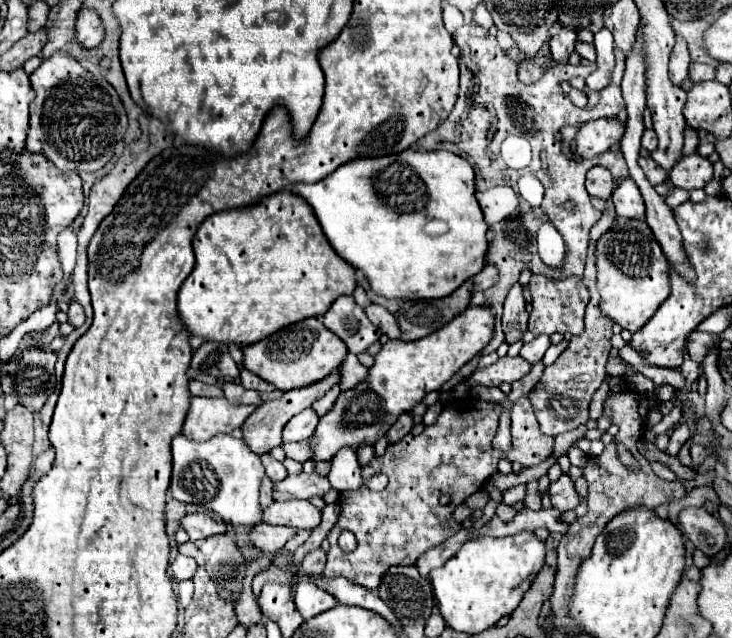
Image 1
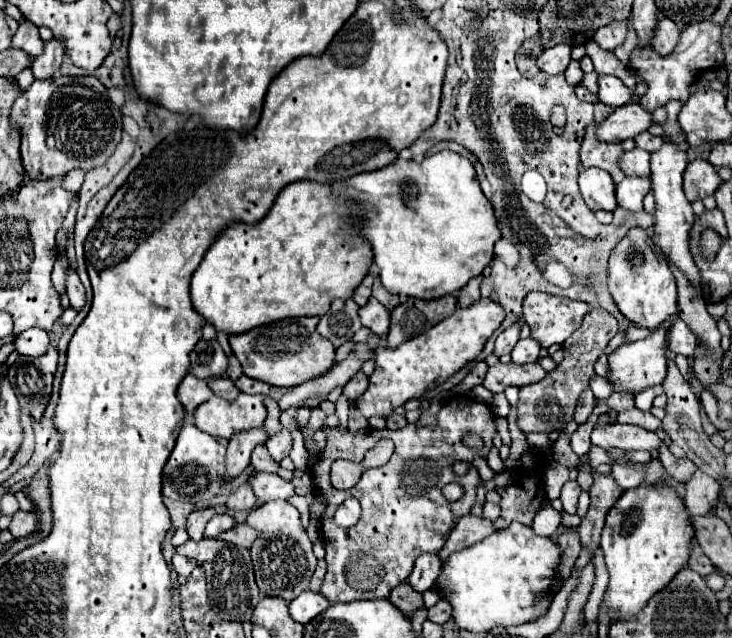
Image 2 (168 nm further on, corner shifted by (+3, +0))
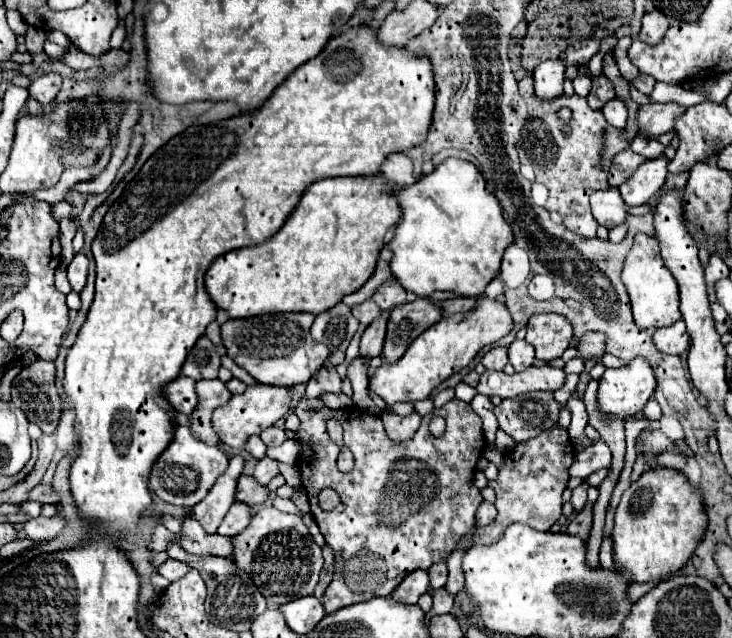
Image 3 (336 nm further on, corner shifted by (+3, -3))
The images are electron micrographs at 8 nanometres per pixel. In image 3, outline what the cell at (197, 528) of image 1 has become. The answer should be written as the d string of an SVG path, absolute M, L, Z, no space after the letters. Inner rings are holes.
M234 502L232 508L228 510L228 514L224 516L218 532L222 536L236 536L240 534L248 524L250 524L250 518L252 518L252 508L248 508L246 504L240 504L240 502Z

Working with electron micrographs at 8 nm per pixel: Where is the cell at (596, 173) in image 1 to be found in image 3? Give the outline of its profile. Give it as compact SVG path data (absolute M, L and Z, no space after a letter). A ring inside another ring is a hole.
M606 188L606 190L596 190L590 198L592 214L598 220L598 224L606 228L614 228L624 222L626 218L626 204L618 192L618 188Z

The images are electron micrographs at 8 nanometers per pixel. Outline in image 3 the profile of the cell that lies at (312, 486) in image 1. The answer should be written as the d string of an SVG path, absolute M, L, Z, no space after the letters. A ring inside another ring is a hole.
M242 474L238 480L238 492L236 492L236 500L244 502L248 506L256 506L256 504L264 504L270 496L268 486L260 486L260 482L254 480L254 476L246 476Z

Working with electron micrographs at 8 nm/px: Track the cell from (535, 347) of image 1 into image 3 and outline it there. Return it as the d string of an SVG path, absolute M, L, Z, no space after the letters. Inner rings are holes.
M514 340L508 346L508 358L510 358L510 364L514 366L514 370L516 372L522 372L528 366L532 366L534 350L532 350L532 346L526 340Z

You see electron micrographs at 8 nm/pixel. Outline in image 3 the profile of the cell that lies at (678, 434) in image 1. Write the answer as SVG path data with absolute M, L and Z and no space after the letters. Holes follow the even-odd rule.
M594 440L592 446L574 454L574 462L570 466L570 476L588 478L592 472L600 468L608 468L612 462L612 452L604 440Z

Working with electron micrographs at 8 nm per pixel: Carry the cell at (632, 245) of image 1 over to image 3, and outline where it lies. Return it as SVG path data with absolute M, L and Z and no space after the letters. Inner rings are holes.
M636 234L634 236L634 246L628 252L624 260L624 270L622 270L622 282L628 290L630 304L632 304L632 314L634 322L638 328L660 328L660 326L670 326L676 320L682 318L678 310L678 286L668 268L664 266L660 258L660 248L654 236L648 234Z

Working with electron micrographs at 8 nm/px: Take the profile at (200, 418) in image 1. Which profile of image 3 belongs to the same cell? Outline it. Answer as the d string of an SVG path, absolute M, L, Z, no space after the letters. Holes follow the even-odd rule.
M254 384L254 386L248 386L244 394L232 396L226 406L220 406L220 408L214 410L212 428L216 430L216 434L220 436L222 442L226 442L228 446L232 446L236 450L242 450L250 436L260 434L262 430L274 426L288 412L288 408L290 408L288 388Z

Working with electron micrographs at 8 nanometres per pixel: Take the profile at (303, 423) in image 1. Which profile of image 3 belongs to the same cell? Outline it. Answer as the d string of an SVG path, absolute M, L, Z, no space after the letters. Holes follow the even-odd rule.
M262 458L258 464L256 464L256 468L254 468L254 478L260 482L260 484L268 484L280 470L278 470L278 460L274 460L274 458Z

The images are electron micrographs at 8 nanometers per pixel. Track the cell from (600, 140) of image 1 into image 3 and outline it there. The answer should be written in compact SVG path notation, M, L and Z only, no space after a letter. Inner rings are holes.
M644 104L636 112L636 124L638 124L638 134L656 138L674 126L674 118L680 116L686 108L678 104Z

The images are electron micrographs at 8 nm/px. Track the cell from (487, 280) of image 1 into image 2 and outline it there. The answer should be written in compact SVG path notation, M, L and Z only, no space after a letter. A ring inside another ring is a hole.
M474 277L474 279L470 279L468 285L464 285L458 291L458 305L460 307L470 307L472 303L476 303L480 299L480 281L482 281L482 277Z

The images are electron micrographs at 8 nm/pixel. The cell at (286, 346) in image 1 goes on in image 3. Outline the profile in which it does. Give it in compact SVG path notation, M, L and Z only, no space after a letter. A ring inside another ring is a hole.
M292 312L292 314L274 314L274 316L254 316L254 318L242 318L242 320L228 320L222 324L222 342L228 348L228 356L244 368L256 382L260 384L272 384L272 386L296 386L308 382L318 368L324 366L328 360L328 348L320 342L316 342L310 336L310 326L314 322L314 314L304 312Z

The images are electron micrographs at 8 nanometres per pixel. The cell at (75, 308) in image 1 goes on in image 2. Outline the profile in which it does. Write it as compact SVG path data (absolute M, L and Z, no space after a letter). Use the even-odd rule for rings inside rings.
M70 267L68 275L66 275L66 293L70 297L70 305L80 311L84 305L84 285L74 267Z

